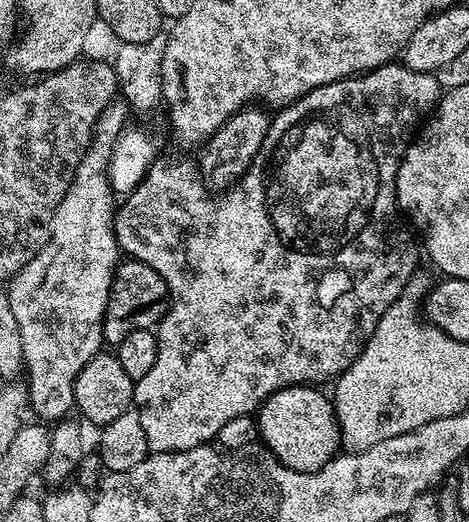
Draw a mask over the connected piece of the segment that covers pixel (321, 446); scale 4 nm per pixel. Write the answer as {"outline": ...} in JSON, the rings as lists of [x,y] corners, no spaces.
{"outline":[[[312,384],[292,385],[275,391],[261,402],[255,413],[256,436],[260,444],[270,449],[289,469],[300,473],[317,473],[328,461],[338,456],[342,448],[341,432],[333,402]]]}

